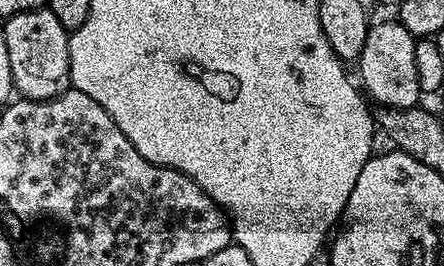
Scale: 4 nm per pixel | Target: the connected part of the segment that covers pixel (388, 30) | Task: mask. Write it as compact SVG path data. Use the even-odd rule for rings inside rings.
M390 18L382 24L374 23L363 44L363 54L359 61L361 67L360 83L365 83L364 91L374 96L389 110L413 109L418 107L423 93L419 86L419 74L415 70L415 46L417 40L396 19Z

